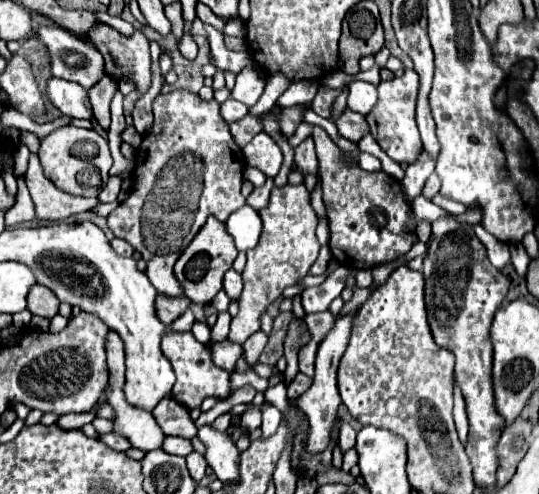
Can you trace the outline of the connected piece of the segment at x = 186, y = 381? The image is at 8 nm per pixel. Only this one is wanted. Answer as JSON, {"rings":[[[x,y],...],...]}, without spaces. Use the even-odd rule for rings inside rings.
{"rings":[[[164,331],[162,335],[162,353],[172,363],[172,369],[176,373],[176,383],[172,389],[172,399],[176,399],[186,409],[196,409],[202,405],[206,397],[226,399],[232,393],[230,387],[230,371],[220,369],[212,361],[212,353],[206,345],[198,343],[190,331],[178,333],[178,331]]]}

